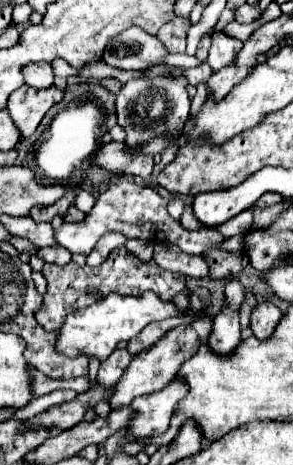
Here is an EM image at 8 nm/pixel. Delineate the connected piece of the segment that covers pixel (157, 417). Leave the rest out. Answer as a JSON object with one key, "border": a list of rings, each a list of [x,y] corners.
{"border":[[[178,376],[168,386],[154,394],[138,396],[130,404],[136,418],[128,424],[132,436],[154,436],[164,434],[170,426],[174,406],[188,394],[186,382]]]}

